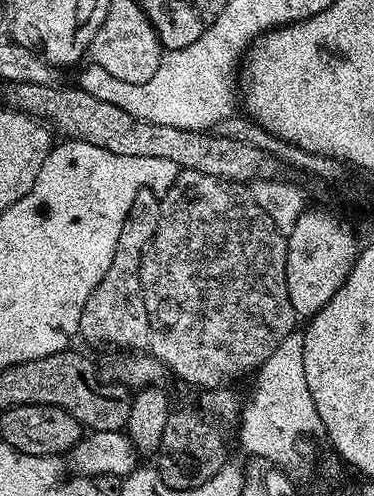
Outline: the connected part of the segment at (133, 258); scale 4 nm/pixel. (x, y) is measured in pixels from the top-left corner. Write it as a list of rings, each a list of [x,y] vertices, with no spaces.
[[[142,189],[133,195],[133,204],[129,206],[127,218],[121,227],[121,235],[117,243],[117,251],[113,255],[113,263],[109,271],[105,271],[105,279],[93,287],[93,295],[85,303],[81,311],[81,323],[79,324],[78,336],[84,337],[91,345],[116,345],[123,351],[143,351],[151,344],[151,320],[149,311],[145,307],[145,295],[141,283],[141,267],[143,265],[143,254],[151,248],[151,240],[155,238],[157,223],[161,223],[161,211],[163,203],[160,194],[151,189]]]

